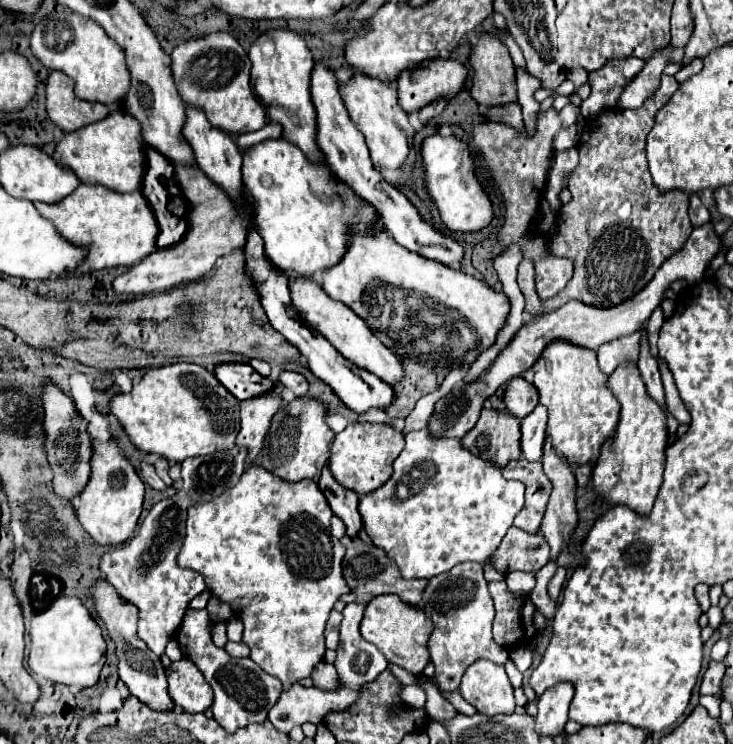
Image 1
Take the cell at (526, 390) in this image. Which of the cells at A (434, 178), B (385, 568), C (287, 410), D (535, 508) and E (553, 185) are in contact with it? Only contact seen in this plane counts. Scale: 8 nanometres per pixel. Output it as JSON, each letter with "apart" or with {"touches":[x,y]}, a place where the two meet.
{"A":"apart","B":"apart","C":"apart","D":"apart","E":"apart"}

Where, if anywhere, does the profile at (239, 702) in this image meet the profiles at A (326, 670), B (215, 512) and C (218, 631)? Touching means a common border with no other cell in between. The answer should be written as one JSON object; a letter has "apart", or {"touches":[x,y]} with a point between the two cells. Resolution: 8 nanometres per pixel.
{"A":"apart","B":{"touches":[266,672]},"C":{"touches":[212,639]}}

